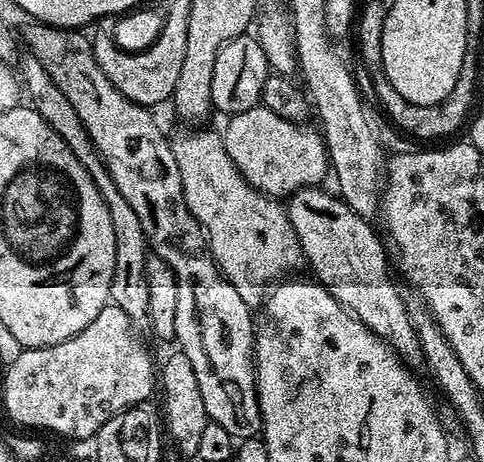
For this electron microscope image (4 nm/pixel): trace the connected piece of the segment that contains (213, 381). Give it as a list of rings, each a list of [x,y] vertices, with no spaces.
[[[29,23],[25,29],[25,41],[29,44],[28,52],[35,59],[39,59],[39,63],[43,63],[43,67],[47,71],[47,75],[51,75],[51,79],[59,87],[59,91],[63,91],[63,95],[67,95],[67,99],[71,99],[71,107],[75,107],[75,115],[79,115],[79,119],[83,121],[83,127],[87,127],[87,135],[95,143],[95,147],[99,151],[99,155],[103,159],[103,163],[107,167],[107,171],[111,175],[111,179],[115,179],[115,187],[119,187],[119,192],[123,194],[123,199],[127,199],[127,204],[135,211],[135,215],[139,218],[139,224],[142,225],[145,237],[149,241],[149,247],[152,256],[163,259],[163,263],[167,263],[167,267],[171,267],[171,271],[177,280],[179,287],[179,304],[175,311],[175,341],[179,346],[179,351],[183,355],[187,355],[191,368],[195,370],[195,380],[199,382],[199,391],[203,394],[203,407],[207,411],[209,420],[219,423],[219,427],[223,427],[235,439],[253,439],[261,432],[261,412],[259,411],[259,399],[257,398],[257,367],[255,364],[255,313],[249,304],[243,299],[243,295],[239,295],[239,291],[235,291],[233,284],[227,280],[221,273],[221,268],[217,266],[217,260],[213,257],[213,252],[209,249],[209,239],[205,236],[205,230],[202,229],[200,223],[195,219],[195,215],[191,215],[191,211],[187,207],[187,199],[183,195],[183,179],[179,171],[179,163],[177,156],[173,153],[173,147],[170,138],[165,138],[163,130],[157,126],[157,121],[152,117],[150,110],[143,105],[136,105],[131,99],[127,99],[119,90],[111,83],[111,79],[107,79],[107,75],[103,75],[103,71],[99,67],[99,63],[93,54],[93,43],[88,36],[85,37],[84,32],[78,31],[76,28],[62,29],[60,25],[42,25],[40,23]]]

